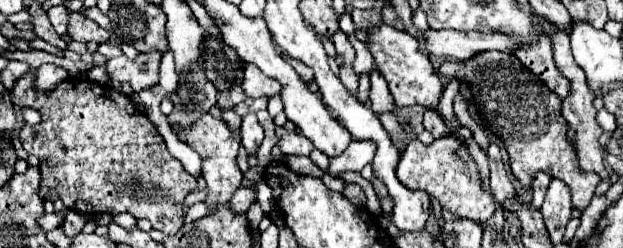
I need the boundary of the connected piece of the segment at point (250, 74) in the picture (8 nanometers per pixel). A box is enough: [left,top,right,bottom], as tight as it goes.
[243,64,281,98]

